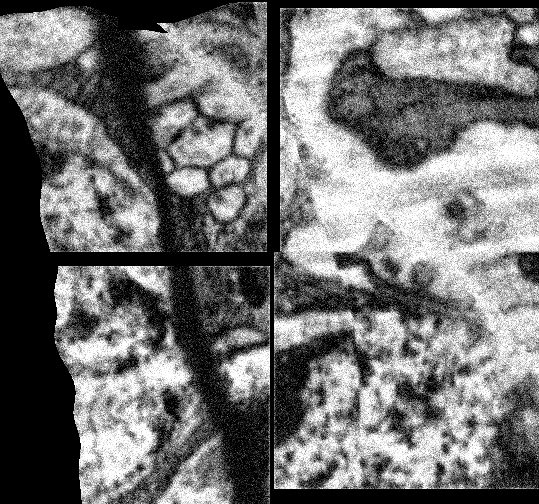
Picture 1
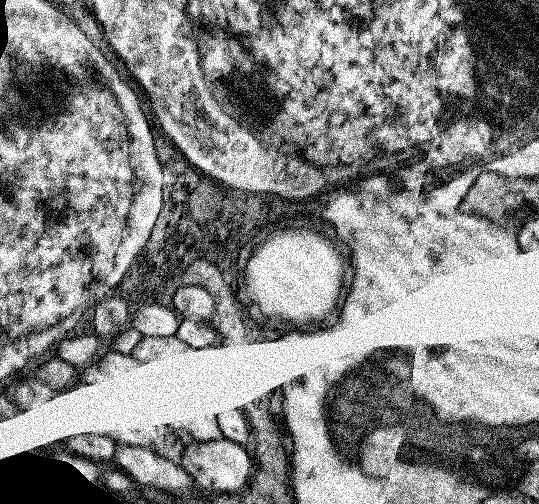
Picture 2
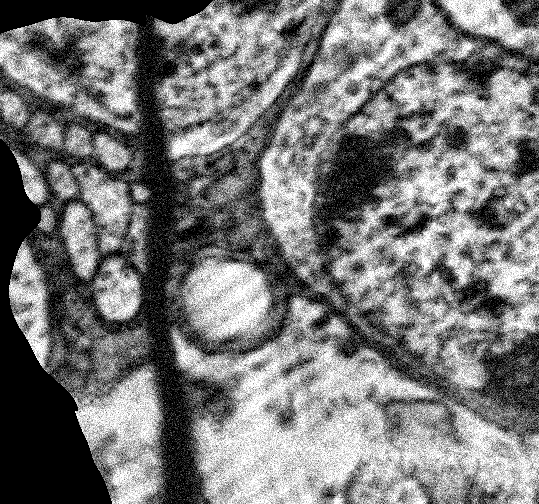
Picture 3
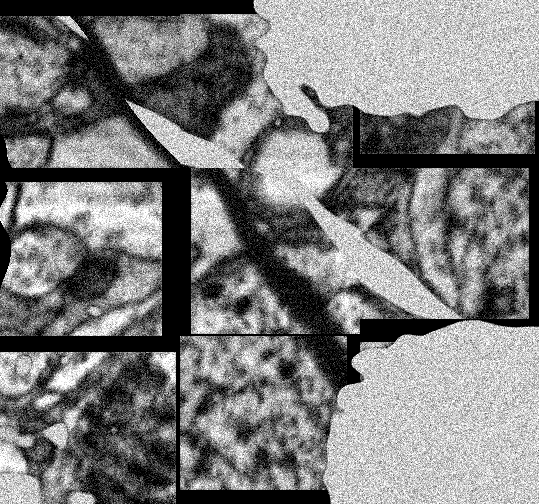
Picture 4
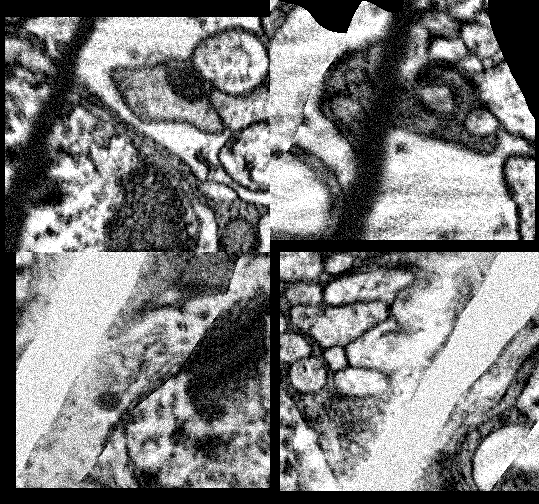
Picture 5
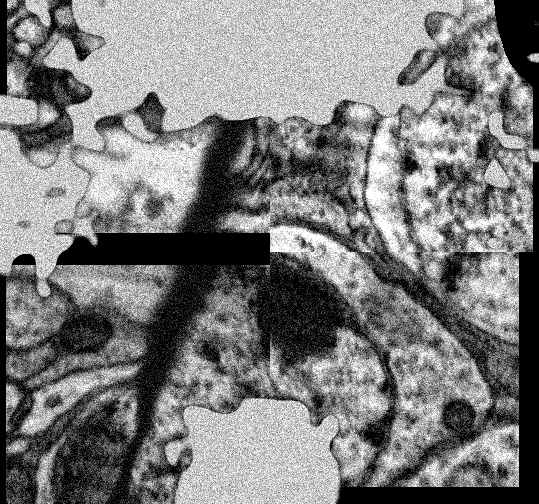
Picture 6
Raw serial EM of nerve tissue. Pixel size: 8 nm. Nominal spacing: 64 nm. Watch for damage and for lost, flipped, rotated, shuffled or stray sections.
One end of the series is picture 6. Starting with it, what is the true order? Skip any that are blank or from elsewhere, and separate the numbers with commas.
6, 4, 1, 5, 3, 2

